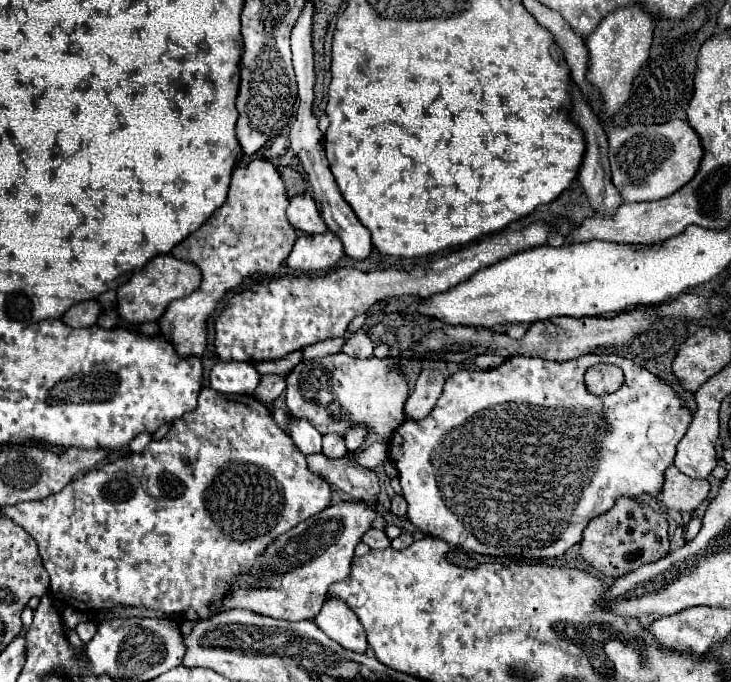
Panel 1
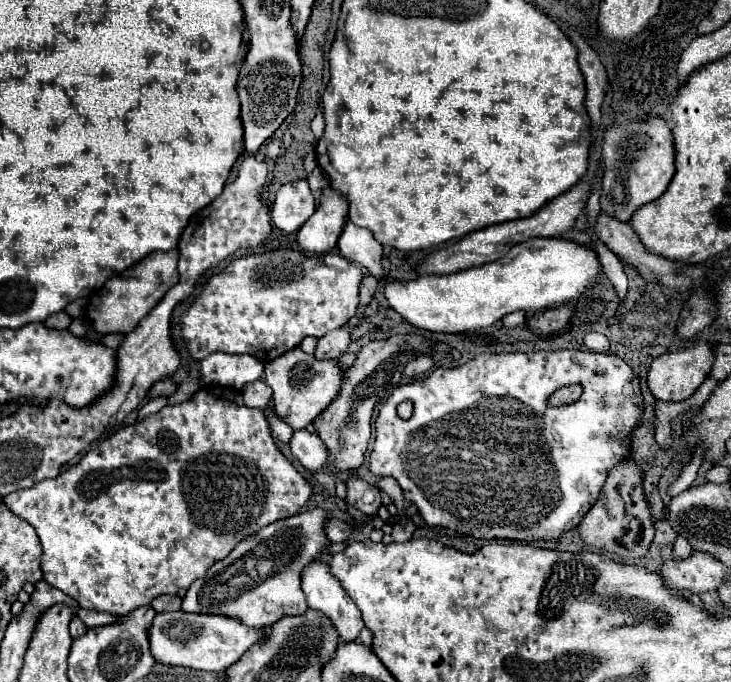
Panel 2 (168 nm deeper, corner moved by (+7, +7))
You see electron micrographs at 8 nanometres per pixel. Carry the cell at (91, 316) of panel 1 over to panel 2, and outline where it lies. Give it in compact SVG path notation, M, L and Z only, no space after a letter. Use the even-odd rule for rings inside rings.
M58 312L58 314L52 314L50 318L46 318L44 326L46 326L46 328L54 328L54 330L66 330L70 322L72 322L72 320L68 318L66 312Z

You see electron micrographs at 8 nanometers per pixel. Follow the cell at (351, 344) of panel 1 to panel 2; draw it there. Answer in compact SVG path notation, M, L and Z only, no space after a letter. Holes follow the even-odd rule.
M344 328L332 330L332 332L328 332L326 336L322 336L318 340L314 358L318 358L318 360L336 360L346 352L348 344L350 344L350 332L346 332Z

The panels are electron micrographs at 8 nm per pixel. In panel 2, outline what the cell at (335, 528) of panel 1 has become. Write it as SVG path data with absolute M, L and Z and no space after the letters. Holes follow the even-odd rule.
M316 508L278 520L242 540L224 560L216 562L204 578L190 584L182 600L182 610L238 618L250 628L266 628L282 616L302 614L308 604L300 590L300 572L314 558L320 558L322 548L330 544L324 536L328 518L328 512Z

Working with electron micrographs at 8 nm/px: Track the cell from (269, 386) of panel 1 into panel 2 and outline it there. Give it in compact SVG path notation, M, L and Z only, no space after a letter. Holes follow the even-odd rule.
M258 380L258 382L252 382L252 384L244 386L242 398L244 398L244 404L248 408L260 408L260 410L264 410L270 404L272 390L270 390L270 386L264 380Z

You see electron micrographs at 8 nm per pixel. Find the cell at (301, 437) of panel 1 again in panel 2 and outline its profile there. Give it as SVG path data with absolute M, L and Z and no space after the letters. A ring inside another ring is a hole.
M308 430L294 432L290 440L290 450L306 470L320 470L322 466L326 466L328 460L326 446L314 432Z

